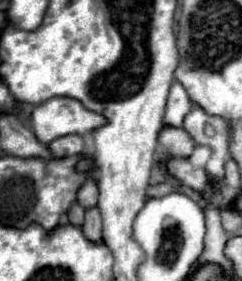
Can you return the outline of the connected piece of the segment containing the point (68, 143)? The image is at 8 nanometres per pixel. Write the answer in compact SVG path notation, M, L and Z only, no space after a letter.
M65 135L51 141L47 147L53 157L69 157L83 151L83 139L79 135Z

